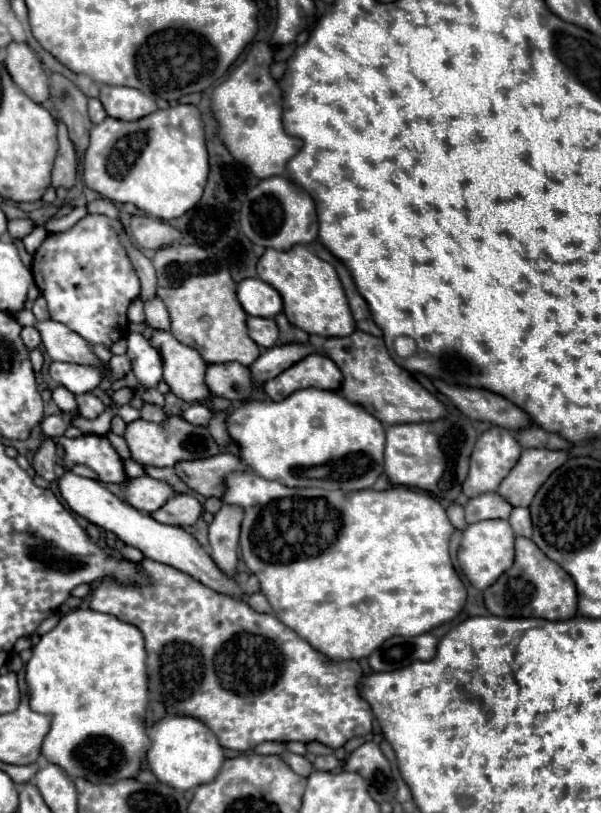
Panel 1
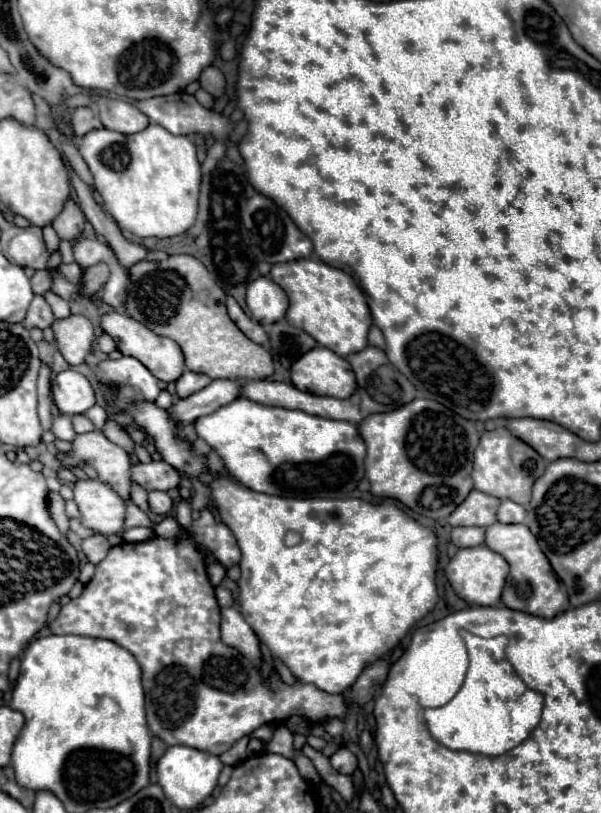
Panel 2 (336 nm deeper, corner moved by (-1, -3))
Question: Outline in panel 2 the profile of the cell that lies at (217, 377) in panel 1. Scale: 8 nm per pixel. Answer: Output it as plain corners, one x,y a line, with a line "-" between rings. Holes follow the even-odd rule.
185,370
181,374
181,378
177,380
177,396
179,398
187,398
189,394
195,394
197,390
203,390
205,386
209,386
209,382
211,382
209,376

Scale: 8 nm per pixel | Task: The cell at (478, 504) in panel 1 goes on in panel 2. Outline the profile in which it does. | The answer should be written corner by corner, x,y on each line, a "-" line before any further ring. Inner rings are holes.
467,526
467,528
453,528
453,530
451,530
451,542
453,542
457,548
481,546
483,540
485,540
485,530
483,530
483,528

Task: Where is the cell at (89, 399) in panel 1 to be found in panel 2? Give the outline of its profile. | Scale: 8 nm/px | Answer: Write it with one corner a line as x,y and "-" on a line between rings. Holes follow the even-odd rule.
109,420
109,422
105,424
105,428
103,428
103,434
105,434
113,444
121,446
127,454
133,454
133,440
131,440
131,436
127,434
127,430
125,430
123,426
119,426
117,422

